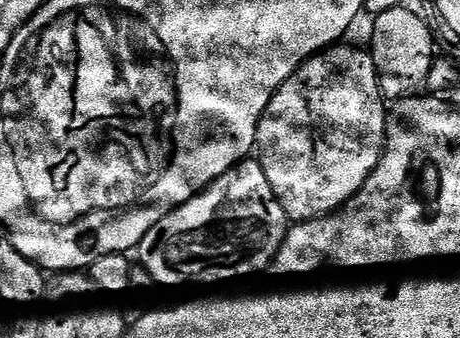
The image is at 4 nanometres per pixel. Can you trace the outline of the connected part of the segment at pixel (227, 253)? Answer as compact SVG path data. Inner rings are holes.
M250 157L236 163L205 190L193 199L188 199L181 207L174 207L167 217L163 217L163 221L156 223L143 237L139 248L139 263L166 289L185 286L217 287L232 279L257 275L264 267L266 270L277 255L290 226L283 205L279 205L271 189L271 181L267 181L267 173L263 173L263 165L256 158Z

